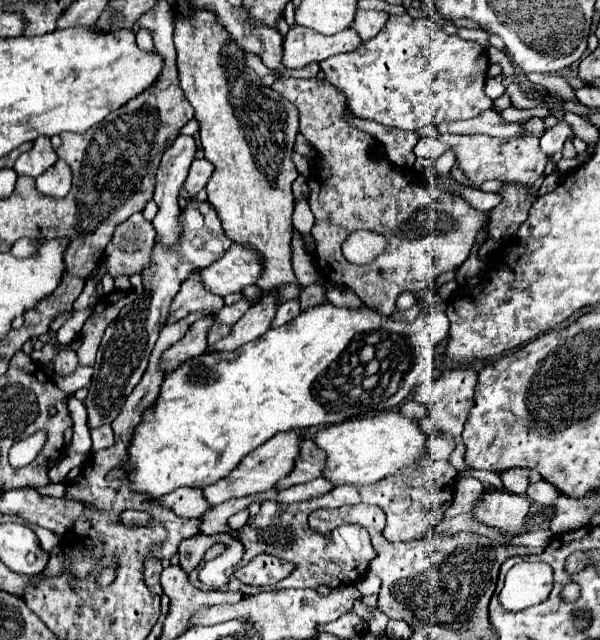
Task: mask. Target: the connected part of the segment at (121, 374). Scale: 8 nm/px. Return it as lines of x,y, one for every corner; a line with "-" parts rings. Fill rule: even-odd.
189,201
189,207
183,211
183,229
185,229
185,235
183,235
181,245
177,245
177,251
175,247
171,251
165,251
161,249
159,243
155,243
151,267
143,269
141,273
143,287
145,287
143,293
133,303
123,307
121,315
113,323
109,323
109,327
105,329
105,335
97,353
95,373
89,385
89,395
85,399
89,429
111,423
119,415
119,409
123,407
127,395
141,381
149,365
151,351
159,339
159,333
167,325
169,307
173,303
173,295
177,295
181,287
181,281
187,279
193,269
211,265
233,243
225,235
221,223
213,215
199,217
199,201

